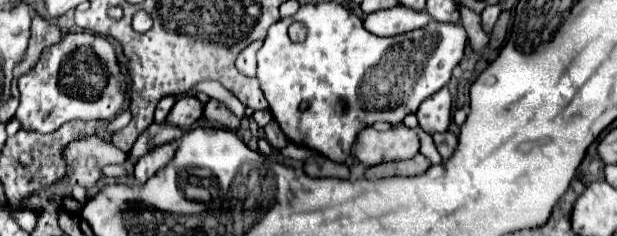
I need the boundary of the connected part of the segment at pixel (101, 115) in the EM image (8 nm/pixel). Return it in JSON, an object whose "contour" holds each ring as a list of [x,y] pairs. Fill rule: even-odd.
{"contour":[[[68,33],[62,37],[60,43],[50,45],[42,51],[38,63],[28,75],[22,75],[18,79],[18,91],[20,91],[20,105],[16,111],[16,119],[22,129],[32,129],[38,133],[52,133],[60,129],[64,123],[74,119],[84,121],[110,121],[116,117],[118,109],[124,103],[124,75],[118,69],[118,59],[114,53],[114,47],[94,33]]]}

